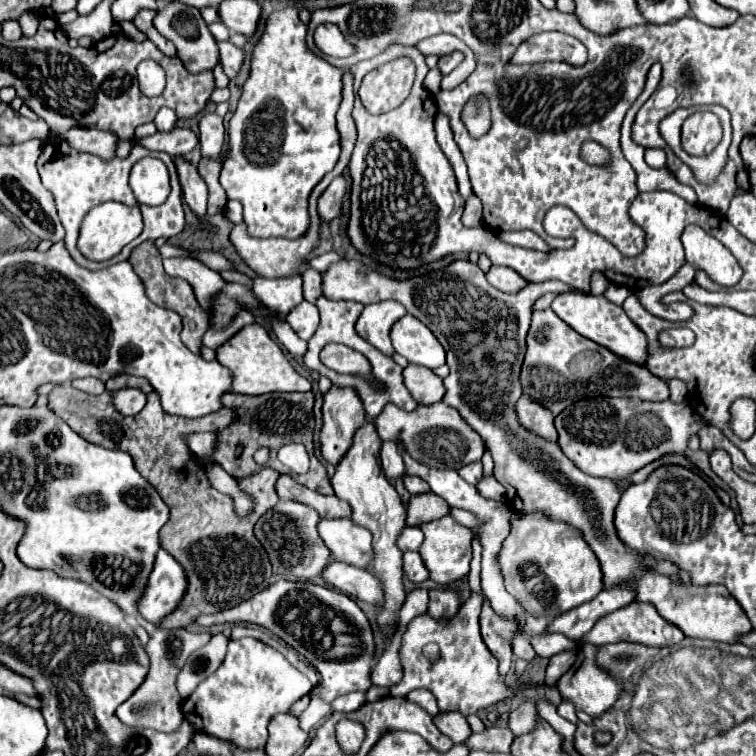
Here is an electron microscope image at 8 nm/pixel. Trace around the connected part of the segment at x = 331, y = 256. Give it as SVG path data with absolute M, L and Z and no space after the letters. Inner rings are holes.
M330 251L330 253L324 253L324 255L320 255L320 257L312 257L310 259L310 265L314 267L314 269L318 269L318 271L326 271L328 267L330 267L330 263L336 263L336 261L340 261L342 257L336 253L336 251Z

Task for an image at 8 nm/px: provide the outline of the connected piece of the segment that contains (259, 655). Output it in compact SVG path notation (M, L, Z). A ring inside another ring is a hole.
M244 637L228 643L222 665L184 701L184 717L202 733L216 735L240 747L264 749L268 739L268 723L278 713L288 713L292 703L312 691L312 683L282 653L258 639Z

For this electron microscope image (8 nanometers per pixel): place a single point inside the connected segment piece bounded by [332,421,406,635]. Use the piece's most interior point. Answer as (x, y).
(359, 479)

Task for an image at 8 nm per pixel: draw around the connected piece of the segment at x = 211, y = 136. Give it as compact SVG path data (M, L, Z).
M204 111L198 119L198 127L200 127L200 149L202 149L202 157L206 155L218 155L224 147L224 123L222 117L210 111Z

